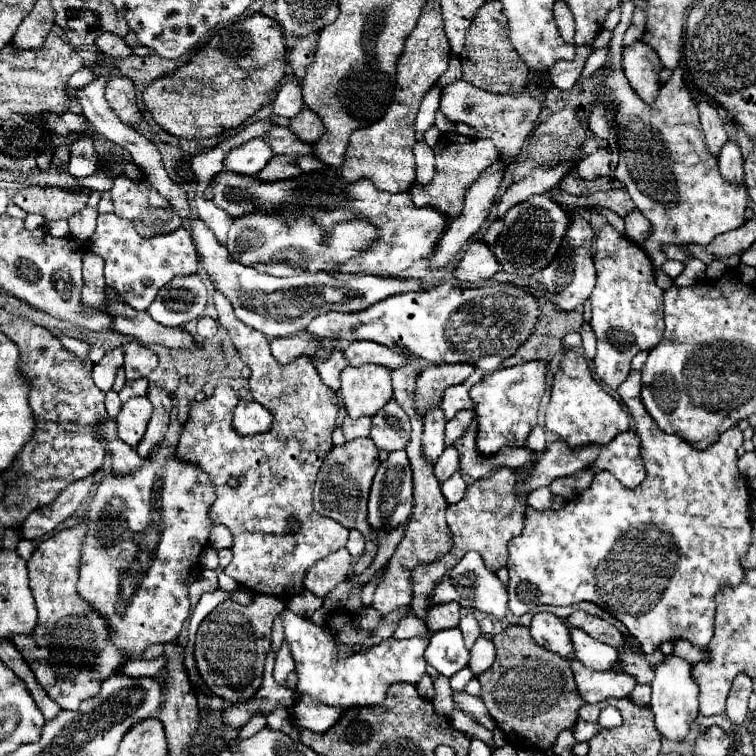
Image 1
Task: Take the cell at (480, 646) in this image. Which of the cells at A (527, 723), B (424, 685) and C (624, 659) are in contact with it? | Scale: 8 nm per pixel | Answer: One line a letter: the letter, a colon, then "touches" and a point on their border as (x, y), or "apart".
A: touches (494, 658)
B: apart
C: apart

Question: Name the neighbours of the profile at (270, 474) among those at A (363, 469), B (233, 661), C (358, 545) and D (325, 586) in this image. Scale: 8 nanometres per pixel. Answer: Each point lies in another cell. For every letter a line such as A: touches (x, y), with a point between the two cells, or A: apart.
A: touches (312, 495)
B: touches (269, 595)
C: touches (347, 538)
D: touches (315, 562)

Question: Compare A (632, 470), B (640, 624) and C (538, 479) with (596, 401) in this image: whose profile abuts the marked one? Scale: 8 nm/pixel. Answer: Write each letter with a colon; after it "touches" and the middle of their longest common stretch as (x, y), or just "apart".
A: touches (617, 436)
B: touches (628, 412)
C: touches (581, 446)

